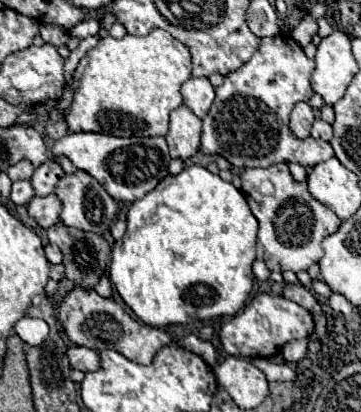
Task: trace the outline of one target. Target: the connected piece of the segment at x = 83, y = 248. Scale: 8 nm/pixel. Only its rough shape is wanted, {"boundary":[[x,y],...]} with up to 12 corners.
{"boundary":[[65,227],[47,229],[65,277],[93,289],[107,273],[111,245]]}

